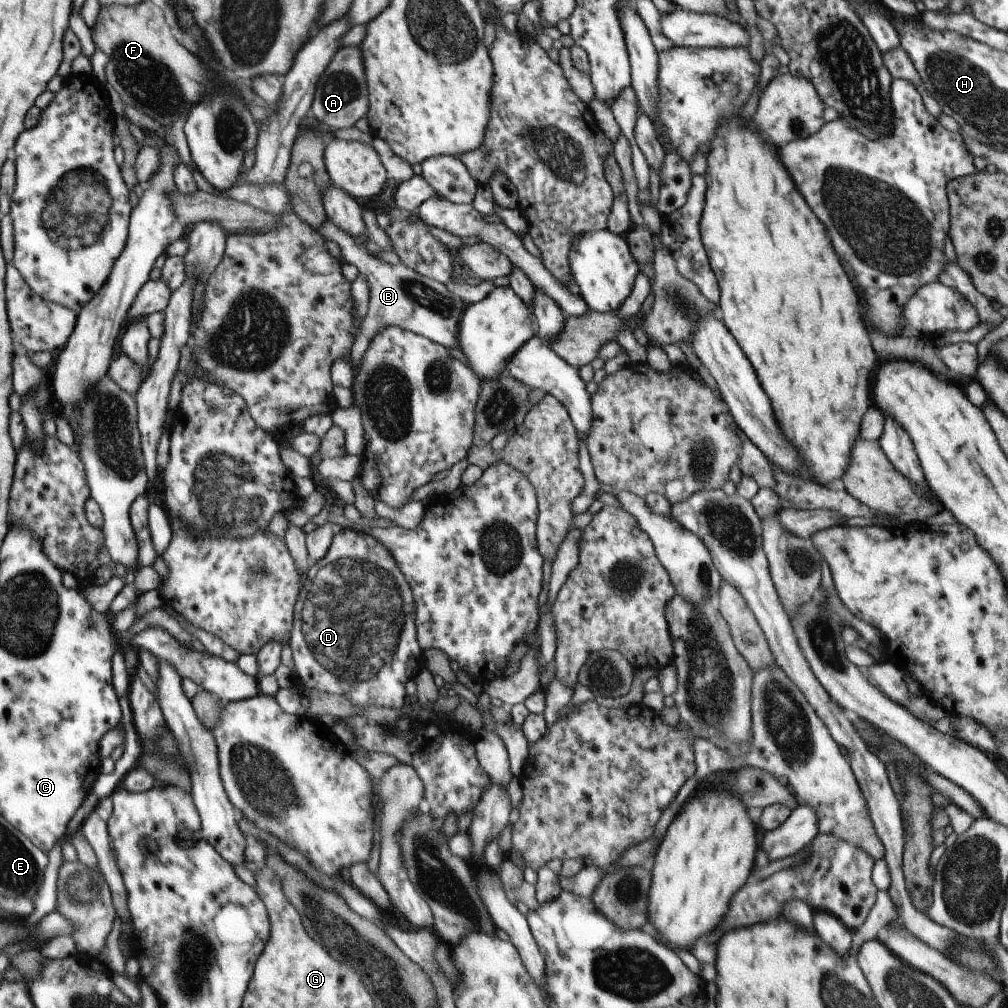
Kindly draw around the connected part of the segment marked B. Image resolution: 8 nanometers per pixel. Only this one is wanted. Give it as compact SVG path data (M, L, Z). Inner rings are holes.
M326 219L325 222L321 222L321 226L315 232L324 241L331 240L339 246L342 260L355 266L368 286L367 311L351 346L350 368L352 371L359 366L363 352L369 346L369 340L373 338L373 334L385 326L397 326L401 330L421 335L440 346L457 348L457 326L466 305L459 296L449 292L443 284L417 274L405 264L386 264L368 251L365 245L355 244L355 238L339 230L331 220Z

